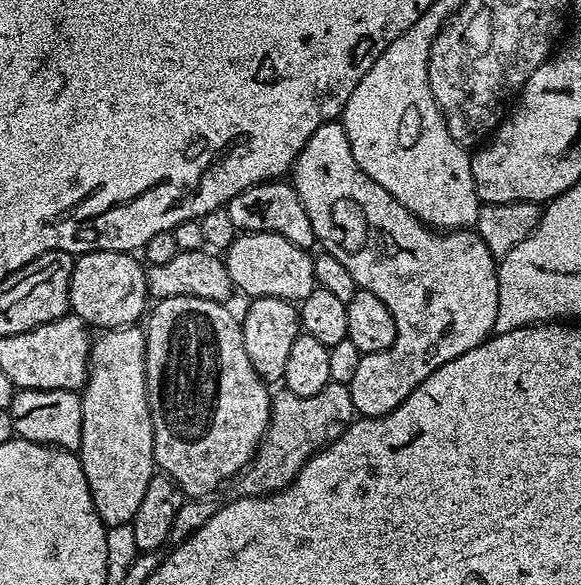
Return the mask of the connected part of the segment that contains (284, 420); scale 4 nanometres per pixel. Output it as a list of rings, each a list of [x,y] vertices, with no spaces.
[[[328,383],[313,397],[297,397],[292,391],[279,389],[274,392],[271,401],[271,420],[267,431],[263,434],[263,440],[259,442],[259,450],[249,466],[242,472],[243,495],[266,495],[272,491],[282,491],[288,487],[301,473],[301,469],[307,464],[308,459],[316,451],[327,446],[332,439],[335,439],[343,432],[346,424],[352,422],[357,411],[356,400],[351,400],[352,388],[346,383]]]

